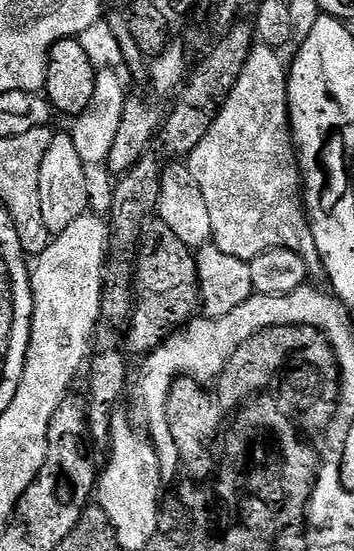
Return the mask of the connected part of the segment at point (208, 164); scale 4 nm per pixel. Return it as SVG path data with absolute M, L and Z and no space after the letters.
M264 44L258 45L256 49L254 49L252 53L250 53L249 58L246 59L245 64L241 69L241 74L238 75L235 81L233 81L232 86L230 86L229 88L228 94L225 95L221 104L221 109L217 111L217 119L214 120L214 122L211 124L211 128L209 129L207 134L203 136L203 140L199 140L199 144L187 156L187 162L189 162L189 173L187 173L187 178L189 182L191 182L192 185L195 187L197 194L200 195L203 204L206 205L207 213L210 217L210 232L212 234L212 237L211 237L212 245L217 246L219 248L219 252L225 252L227 256L235 256L236 258L239 258L242 260L253 259L259 256L261 253L267 253L271 249L285 249L285 250L291 250L294 252L300 251L299 248L301 246L301 234L303 238L303 231L306 229L306 226L307 226L307 215L303 209L303 190L302 190L302 187L299 185L299 170L298 170L298 167L295 165L294 159L291 157L291 146L290 146L290 143L287 141L287 130L286 130L287 100L285 97L285 79L287 76L287 70L286 70L286 67L283 65L283 62L281 66L280 60L277 59L276 56L273 54L276 54L274 47L266 46Z

